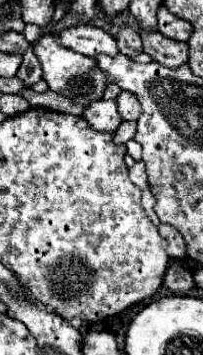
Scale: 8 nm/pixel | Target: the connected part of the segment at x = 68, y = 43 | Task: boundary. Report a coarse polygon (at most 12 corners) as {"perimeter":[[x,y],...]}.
{"perimeter":[[93,25],[55,33],[81,55],[117,55],[115,39]]}

